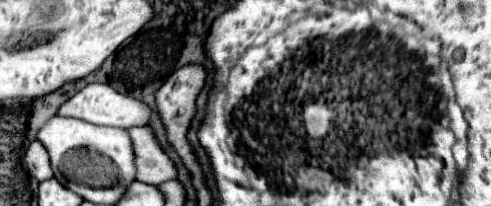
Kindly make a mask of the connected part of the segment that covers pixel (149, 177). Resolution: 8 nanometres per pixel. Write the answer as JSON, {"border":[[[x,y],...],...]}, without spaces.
{"border":[[[133,127],[129,133],[137,149],[137,181],[161,185],[165,181],[177,179],[177,167],[163,151],[151,127]]]}

